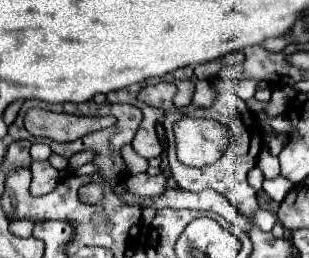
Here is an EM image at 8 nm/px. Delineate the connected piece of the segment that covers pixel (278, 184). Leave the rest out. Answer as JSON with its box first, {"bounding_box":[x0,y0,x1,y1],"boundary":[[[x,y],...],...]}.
{"bounding_box":[263,175,293,201],"boundary":[[[281,175],[275,179],[263,179],[263,191],[273,199],[273,201],[283,201],[283,197],[293,189],[293,183],[283,179]]]}

